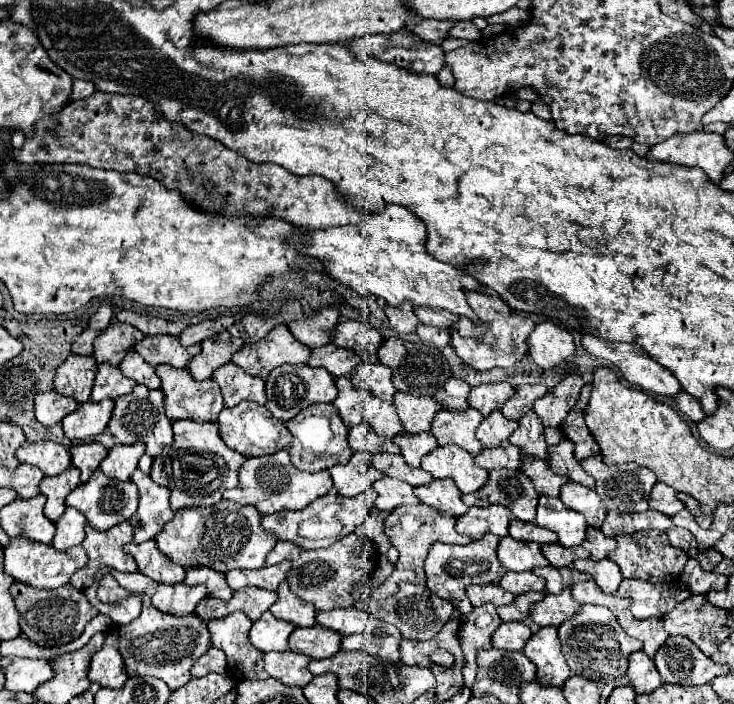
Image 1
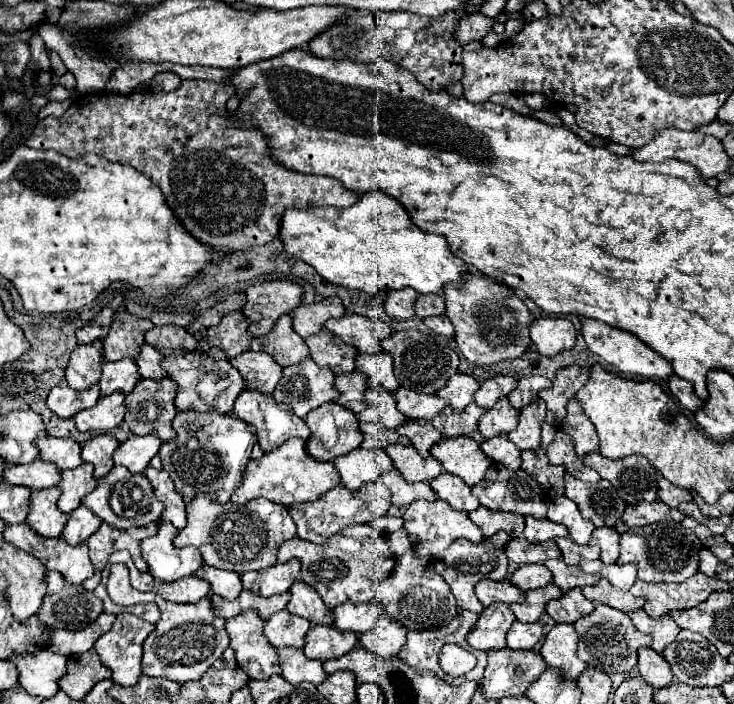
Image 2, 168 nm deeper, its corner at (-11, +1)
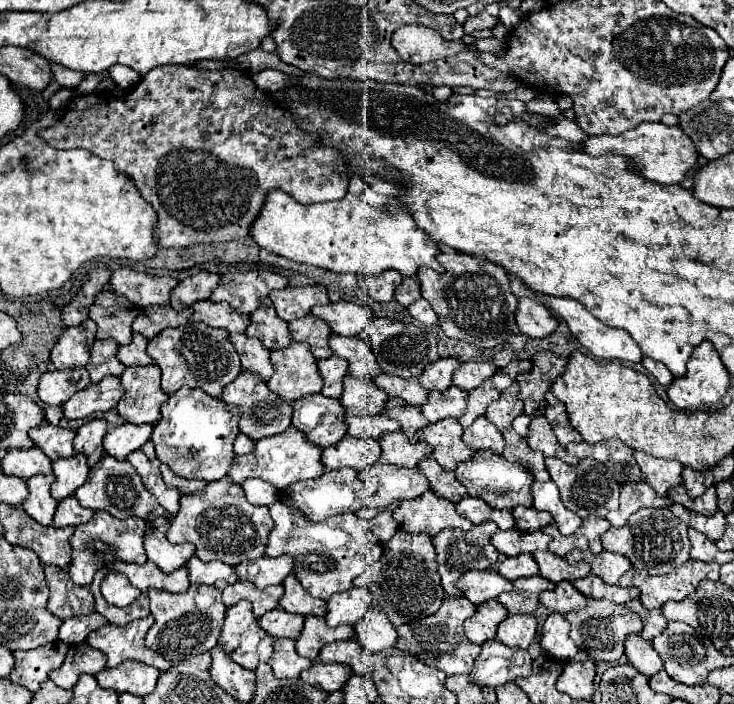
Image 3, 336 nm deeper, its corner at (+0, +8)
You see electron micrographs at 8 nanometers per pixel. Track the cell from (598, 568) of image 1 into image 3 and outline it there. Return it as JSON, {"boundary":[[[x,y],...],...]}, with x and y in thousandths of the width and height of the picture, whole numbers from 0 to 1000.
{"boundary":[[[783,780],[770,794],[775,800],[800,800],[800,803],[805,803],[805,814],[819,820],[830,831],[841,831],[846,817],[860,808],[857,794],[851,794],[849,788],[841,788],[841,786],[830,786],[830,783],[808,788],[802,780],[797,780],[797,783]]]}

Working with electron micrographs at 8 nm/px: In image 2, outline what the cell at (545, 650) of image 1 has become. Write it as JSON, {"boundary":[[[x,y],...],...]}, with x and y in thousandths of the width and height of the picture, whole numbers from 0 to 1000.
{"boundary":[[[757,886],[741,906],[736,929],[747,946],[763,949],[768,960],[785,966],[798,943],[785,929],[787,903],[782,898],[782,886]]]}

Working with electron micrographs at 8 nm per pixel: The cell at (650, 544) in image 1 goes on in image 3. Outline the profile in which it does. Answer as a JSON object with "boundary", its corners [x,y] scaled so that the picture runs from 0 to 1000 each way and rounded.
{"boundary":[[[873,723],[862,729],[849,749],[832,749],[830,754],[824,754],[819,768],[824,783],[851,788],[865,808],[879,808],[884,817],[914,814],[939,794],[941,783],[936,746],[917,734],[911,723]]]}

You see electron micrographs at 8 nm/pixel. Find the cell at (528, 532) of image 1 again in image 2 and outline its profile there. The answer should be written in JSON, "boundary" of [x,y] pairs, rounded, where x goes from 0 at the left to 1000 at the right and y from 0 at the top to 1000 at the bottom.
{"boundary":[[[717,733],[714,764],[719,770],[747,770],[760,761],[774,761],[774,753],[763,744],[749,741],[749,739],[733,739],[728,733]]]}

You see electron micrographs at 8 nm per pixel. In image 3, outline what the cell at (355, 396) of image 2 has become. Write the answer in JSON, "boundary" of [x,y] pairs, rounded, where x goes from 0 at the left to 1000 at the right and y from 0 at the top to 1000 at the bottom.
{"boundary":[[[448,507],[440,513],[432,513],[435,530],[440,536],[440,561],[462,567],[467,558],[467,536],[473,533],[473,516],[462,507]]]}

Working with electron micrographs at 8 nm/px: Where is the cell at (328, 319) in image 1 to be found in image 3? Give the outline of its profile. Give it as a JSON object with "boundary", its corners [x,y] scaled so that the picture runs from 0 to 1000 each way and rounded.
{"boundary":[[[424,405],[424,408],[388,408],[383,413],[375,413],[366,419],[372,428],[377,447],[388,456],[396,459],[399,453],[410,453],[424,445],[429,433],[443,433],[448,430],[446,413],[437,405]]]}

